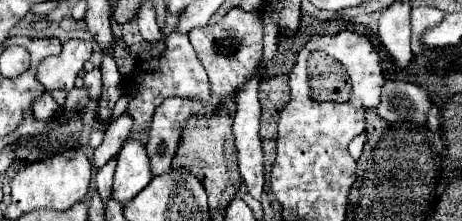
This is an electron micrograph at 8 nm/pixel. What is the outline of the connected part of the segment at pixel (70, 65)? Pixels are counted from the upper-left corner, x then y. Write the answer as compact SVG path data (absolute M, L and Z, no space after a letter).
M68 43L62 45L62 53L56 57L46 57L38 65L38 81L46 87L46 91L54 89L66 89L70 91L76 83L78 73L84 69L84 65L90 59L90 51L72 51L74 47L68 47Z

